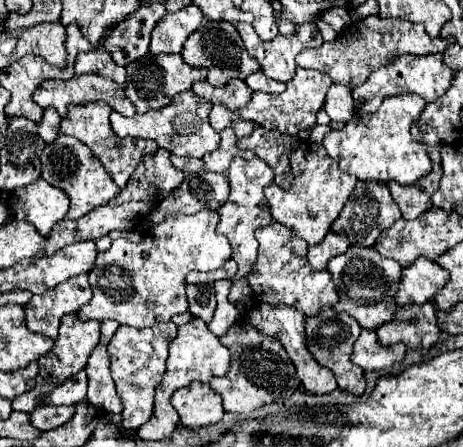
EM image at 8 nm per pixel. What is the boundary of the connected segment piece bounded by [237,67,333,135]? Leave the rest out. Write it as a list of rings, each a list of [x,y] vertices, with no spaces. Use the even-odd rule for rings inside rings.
[[[297,67],[295,77],[291,79],[291,83],[287,83],[287,89],[283,93],[267,95],[267,93],[257,91],[257,93],[253,93],[251,101],[237,113],[239,113],[239,117],[243,117],[247,121],[263,125],[263,129],[279,129],[281,133],[297,135],[299,129],[311,129],[315,125],[315,115],[323,107],[325,95],[331,85],[333,85],[333,81],[325,73]]]

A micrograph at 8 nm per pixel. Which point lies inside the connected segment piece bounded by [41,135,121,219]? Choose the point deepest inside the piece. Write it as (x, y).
(65, 163)

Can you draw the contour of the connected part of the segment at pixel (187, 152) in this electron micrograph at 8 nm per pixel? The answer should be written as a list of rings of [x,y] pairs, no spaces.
[[[185,91],[181,95],[175,95],[171,105],[167,105],[159,111],[145,113],[145,115],[135,115],[131,119],[127,119],[127,117],[113,111],[111,113],[111,127],[113,127],[115,135],[119,135],[119,137],[151,139],[159,147],[165,147],[167,151],[171,151],[173,155],[199,157],[201,159],[203,155],[211,153],[219,145],[219,133],[215,133],[209,125],[211,107],[213,105],[209,101],[197,97],[193,91]]]

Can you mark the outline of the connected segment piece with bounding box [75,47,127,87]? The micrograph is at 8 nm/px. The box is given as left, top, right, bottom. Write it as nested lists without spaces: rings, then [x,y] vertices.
[[[101,47],[93,49],[93,51],[87,51],[87,53],[79,53],[79,57],[75,59],[75,75],[79,73],[79,67],[81,67],[81,71],[85,71],[85,67],[89,67],[91,71],[119,83],[121,87],[125,85],[125,77],[127,77],[125,67],[115,65],[111,55]]]

